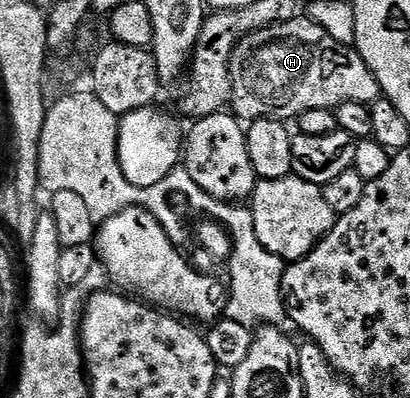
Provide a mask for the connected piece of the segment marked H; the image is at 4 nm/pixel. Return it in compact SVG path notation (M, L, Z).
M308 16L276 22L266 30L246 34L234 48L227 69L233 84L228 105L232 113L246 123L260 118L293 120L311 108L336 111L337 107L345 102L372 104L374 100L382 97L381 86L375 80L371 68L367 68L363 56L359 56L353 46L344 46L339 44L339 40L327 36L327 32L323 32L323 28L319 28L319 24L312 22Z

